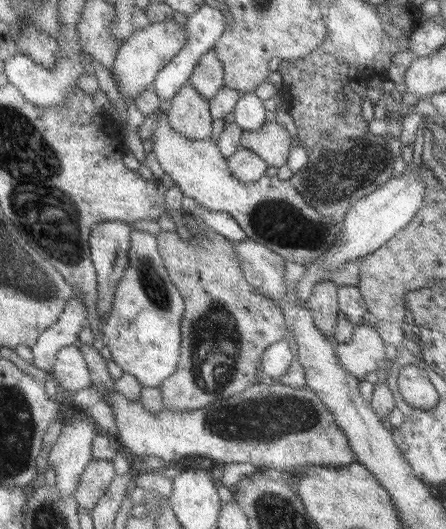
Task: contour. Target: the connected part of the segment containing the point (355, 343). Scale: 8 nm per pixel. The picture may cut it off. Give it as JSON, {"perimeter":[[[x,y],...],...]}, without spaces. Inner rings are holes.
{"perimeter":[[[360,324],[347,343],[337,343],[338,357],[344,369],[354,377],[364,380],[366,374],[374,372],[385,360],[386,343],[373,324]]]}

